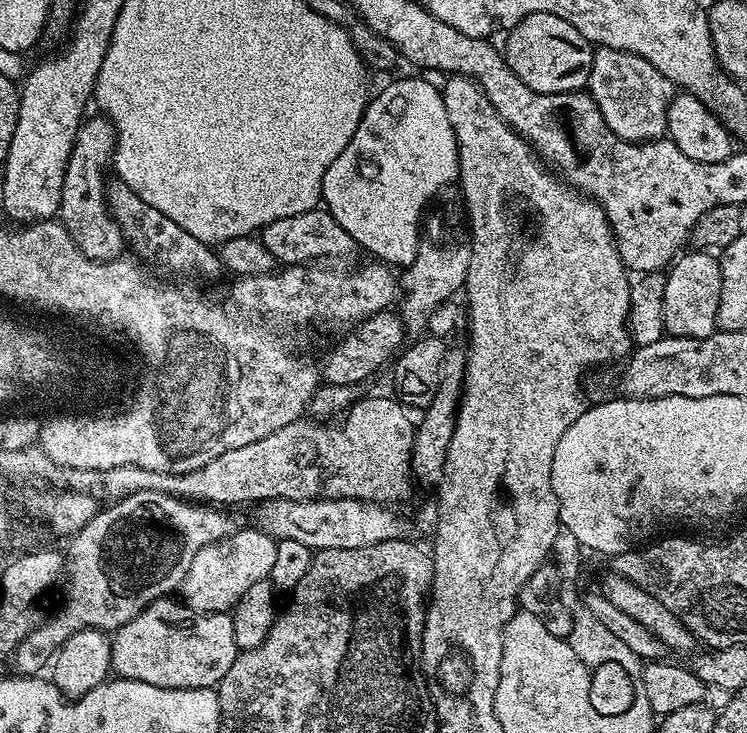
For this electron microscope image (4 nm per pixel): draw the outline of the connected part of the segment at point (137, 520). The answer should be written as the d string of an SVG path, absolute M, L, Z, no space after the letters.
M165 492L130 494L108 505L109 508L101 507L96 516L67 541L64 605L17 645L14 651L17 673L37 675L41 671L39 668L49 663L50 657L64 645L66 638L78 630L97 628L100 632L112 634L117 628L126 626L126 622L130 622L139 612L145 612L156 600L163 600L179 589L186 578L186 570L190 570L190 562L194 562L202 546L210 546L238 528L238 524L224 513L227 511L219 507L197 506L187 499L169 496Z

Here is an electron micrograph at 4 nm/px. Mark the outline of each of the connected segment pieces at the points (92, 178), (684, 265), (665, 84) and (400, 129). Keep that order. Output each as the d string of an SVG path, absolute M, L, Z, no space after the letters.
M89 115L81 123L76 140L72 143L72 153L62 182L58 220L68 228L70 238L86 258L98 263L110 263L112 260L121 259L126 252L124 234L108 208L106 175L104 176L104 171L107 168L109 171L114 160L116 128L107 116L95 115Z
M708 250L685 251L666 272L665 333L686 338L706 338L717 331L716 315L721 294L722 270L719 259Z
M597 47L592 54L587 91L594 98L606 126L610 126L618 138L642 144L661 139L667 133L666 110L670 110L674 85L641 56L626 50Z
M408 76L388 84L380 93L367 101L364 116L354 130L354 138L330 162L322 182L323 207L336 219L338 226L354 238L354 242L368 252L373 252L377 261L388 266L407 266L414 262L420 246L420 208L432 200L435 192L440 192L448 183L455 181L460 174L458 146L454 138L454 126L446 115L444 98L439 87L428 80Z

